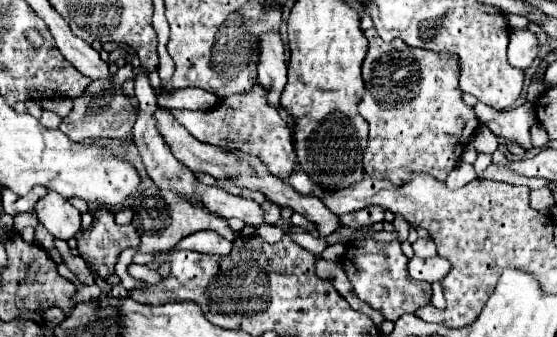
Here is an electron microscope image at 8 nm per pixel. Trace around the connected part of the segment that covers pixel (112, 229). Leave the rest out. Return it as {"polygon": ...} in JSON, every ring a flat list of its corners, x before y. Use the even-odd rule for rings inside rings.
{"polygon":[[99,208,91,228,79,230,75,238,79,242,77,248,81,258,101,278,107,278,107,274,113,272,121,250,139,246,139,234,135,226,117,226,107,208]]}

